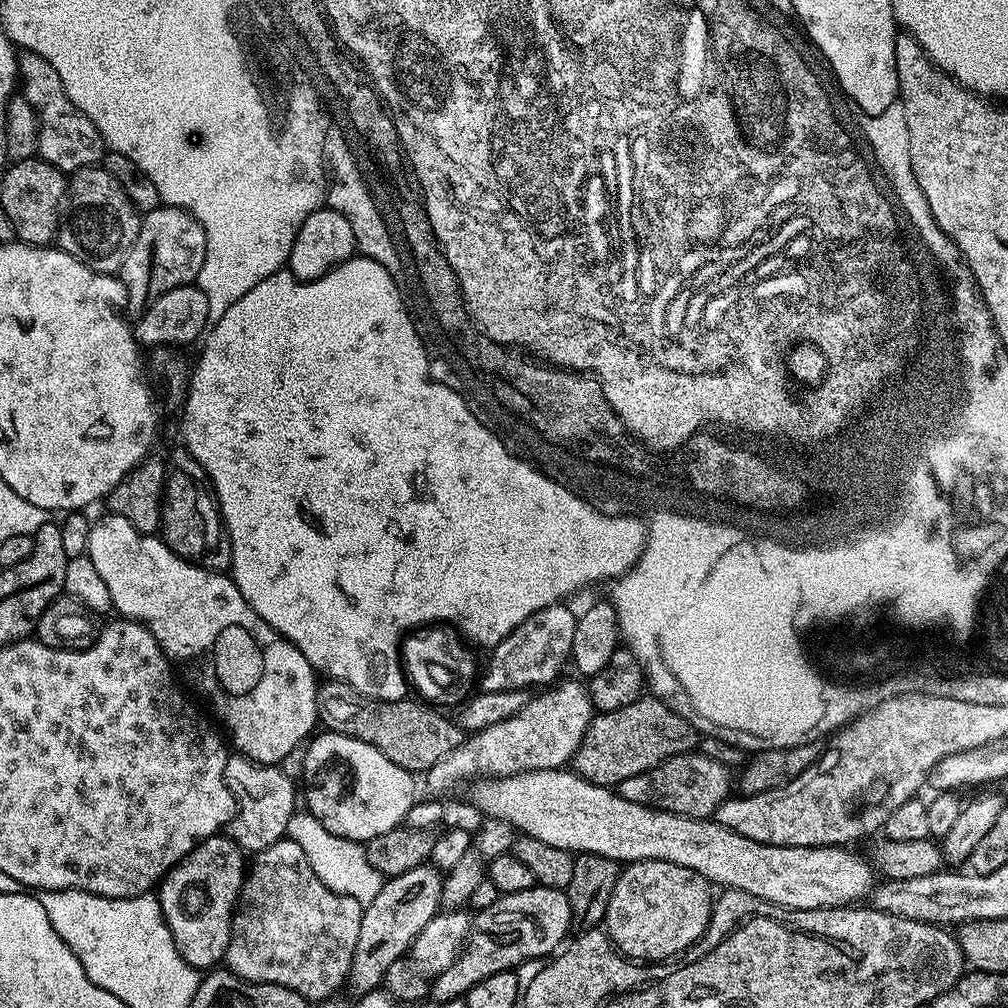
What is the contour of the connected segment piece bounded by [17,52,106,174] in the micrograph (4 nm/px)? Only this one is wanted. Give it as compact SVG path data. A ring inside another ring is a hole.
M24 52L19 55L17 71L22 83L22 95L40 116L39 157L65 174L99 165L106 154L104 140L94 124L70 102L54 66L40 55Z

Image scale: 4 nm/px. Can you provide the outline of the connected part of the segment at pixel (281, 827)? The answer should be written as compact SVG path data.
M239 754L229 755L224 777L236 800L236 815L226 829L232 841L245 853L255 854L285 839L290 818L298 810L298 788L294 780L275 764L255 764Z

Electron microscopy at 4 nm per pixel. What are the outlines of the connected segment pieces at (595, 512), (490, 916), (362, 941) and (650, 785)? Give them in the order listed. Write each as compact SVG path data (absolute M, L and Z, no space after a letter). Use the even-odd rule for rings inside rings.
M367 258L345 260L344 263L339 264L324 276L307 282L298 282L296 277L287 270L270 274L266 278L262 278L262 282L258 282L258 286L254 286L254 290L242 294L242 298L238 298L238 302L234 302L234 306L230 306L230 310L226 310L226 314L222 314L222 318L218 318L218 322L211 325L210 331L203 337L203 344L204 349L201 350L200 357L197 360L195 357L194 360L190 390L182 409L184 417L180 420L180 432L184 435L185 446L188 447L187 455L200 465L203 475L207 479L208 476L212 479L210 488L220 510L223 531L232 547L232 567L230 569L232 580L238 586L242 598L246 598L249 606L281 636L285 636L298 650L302 650L302 654L311 662L317 673L324 674L324 671L328 671L327 675L331 679L343 680L345 684L349 684L363 696L369 696L371 700L405 699L406 673L402 667L401 644L402 637L409 630L428 626L433 622L443 622L458 630L459 635L467 638L473 645L475 645L474 643L481 644L485 650L491 650L496 647L498 642L502 642L502 638L506 638L517 626L526 622L526 618L530 618L538 608L561 603L565 598L568 598L564 596L574 595L579 588L588 588L591 584L602 583L603 580L609 580L609 582L619 580L640 561L640 556L644 553L644 542L648 538L648 530L645 521L639 515L612 516L609 512L595 508L593 504L587 504L581 496L576 496L569 488L563 488L558 482L554 482L549 476L544 475L539 468L533 468L528 461L521 460L518 456L512 456L492 431L484 428L482 422L478 422L478 418L474 418L474 414L470 414L466 402L459 394L432 380L428 373L427 356L424 353L423 344L415 332L411 314L396 288L396 283L376 260Z
M537 886L518 890L518 894L501 895L499 906L492 911L475 913L474 931L469 935L464 951L431 981L431 999L437 1002L461 999L473 986L482 982L482 978L490 978L490 974L510 972L522 964L551 957L569 939L568 928L572 927L568 893L563 888ZM524 908L528 908L528 912L524 912Z
M425 862L408 868L406 874L385 879L378 890L378 898L363 905L358 946L354 946L352 969L348 972L349 983L356 993L377 991L383 985L386 970L390 970L390 962L398 962L398 958L409 955L414 938L422 934L422 926L426 926L426 922L430 922L441 911L443 886L441 869Z
M693 750L682 756L671 756L656 768L634 774L634 778L626 778L626 782L618 785L618 791L622 798L626 798L626 802L638 802L638 806L707 820L715 817L718 806L722 806L722 802L733 795L734 776L731 774L730 768L722 762Z

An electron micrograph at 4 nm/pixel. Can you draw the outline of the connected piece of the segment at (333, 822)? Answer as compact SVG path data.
M327 730L321 731L321 733L321 736L319 734L313 735L307 741L308 749L306 750L305 770L302 777L302 800L303 803L304 800L308 803L305 804L307 811L311 812L314 818L318 818L318 822L322 822L322 826L326 826L326 830L330 830L330 834L338 834L342 838L357 842L366 842L370 838L378 838L378 834L386 834L390 830L401 827L407 821L408 811L412 809L412 805L418 799L418 793L416 793L416 784L418 788L417 777L411 772L402 770L402 766L394 766L394 762L390 762L390 758L386 758L386 754L374 750L374 746L366 746L366 742L358 742L358 738L350 738Z

